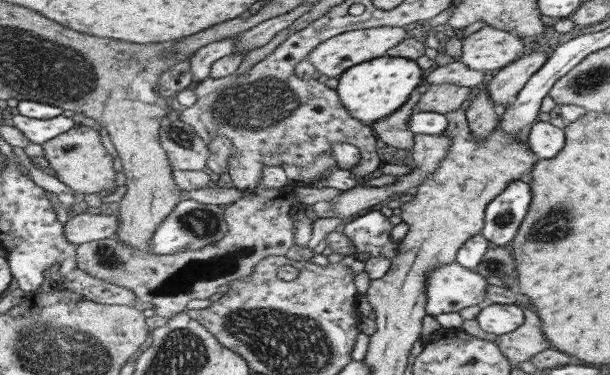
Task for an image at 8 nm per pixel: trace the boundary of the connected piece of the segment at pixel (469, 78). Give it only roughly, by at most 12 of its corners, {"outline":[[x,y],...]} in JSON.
{"outline":[[461,60],[433,70],[425,83],[476,86],[483,71],[472,70]]}

